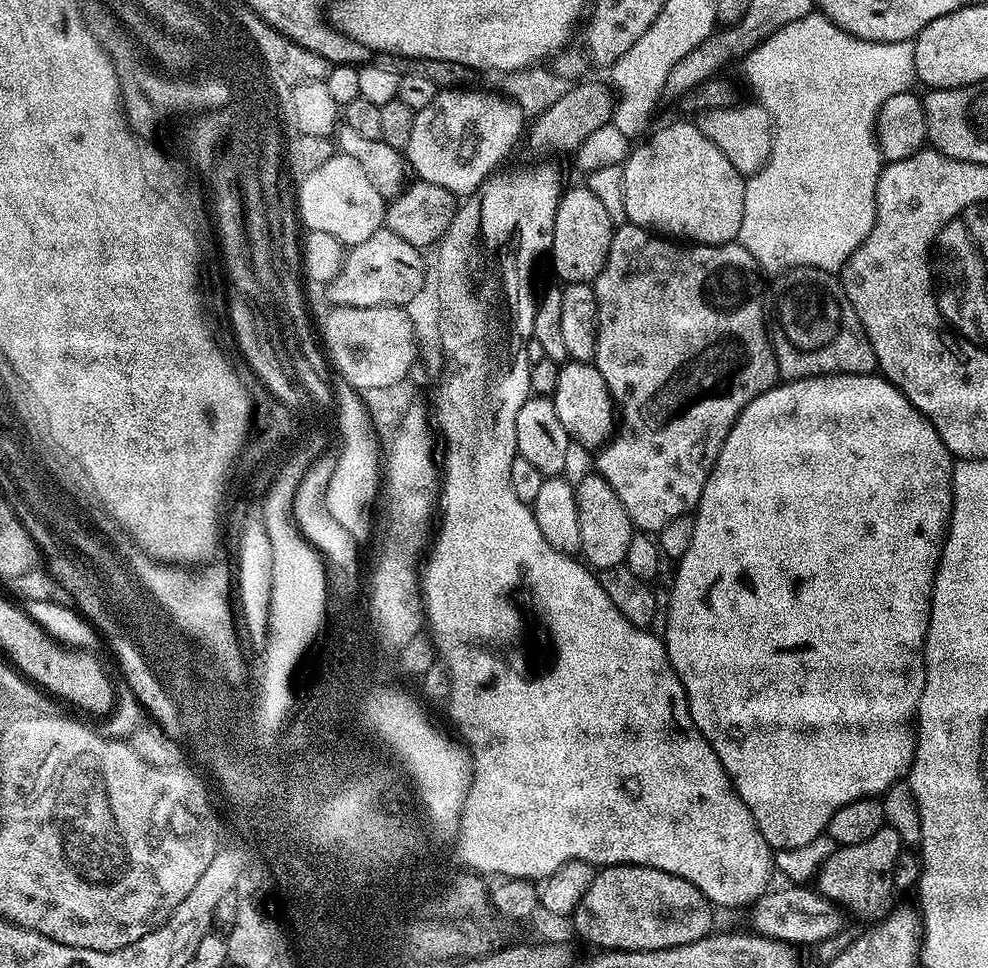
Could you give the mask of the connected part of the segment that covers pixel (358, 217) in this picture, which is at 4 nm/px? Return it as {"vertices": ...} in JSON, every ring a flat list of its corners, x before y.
{"vertices":[[335,154,318,170,303,177,299,184,298,216,307,231,322,230,334,234,341,244,351,246,366,242,370,234,385,227,386,197,374,190,374,182,370,182,366,170,362,170,354,158]]}

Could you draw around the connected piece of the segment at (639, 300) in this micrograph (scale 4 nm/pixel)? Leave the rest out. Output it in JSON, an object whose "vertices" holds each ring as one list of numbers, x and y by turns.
{"vertices":[[631,222,617,227,612,233,610,254,606,258,606,266,594,281,598,298,598,330,596,331,596,368,612,395,618,409,618,431,609,439,606,446,599,449,600,457,596,460,595,471,618,494,622,506,626,506,626,514,633,525,641,533,656,534,666,522,679,521,695,509,702,498,702,490,706,486,706,478,734,426,734,422,766,390,775,388,780,371,776,365,776,355,772,349,770,328,766,323,766,296,764,300,764,280,760,261,750,254,738,242,730,244,694,244,691,242,673,242,660,234,650,234,647,228,639,228]]}

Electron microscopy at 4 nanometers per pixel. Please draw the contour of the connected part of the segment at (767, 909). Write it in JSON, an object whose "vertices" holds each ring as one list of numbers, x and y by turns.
{"vertices":[[773,887,764,895,759,896,755,904,751,905,751,931,755,932,757,936,785,940,788,944,797,946,820,944,823,940,830,939,840,928,841,909,831,904,826,897,820,895,819,891,813,890,811,887,787,887]]}

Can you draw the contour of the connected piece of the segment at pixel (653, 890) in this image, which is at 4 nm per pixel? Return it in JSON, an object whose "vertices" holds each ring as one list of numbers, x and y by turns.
{"vertices":[[614,864,599,869,590,882,582,902,578,902,576,911,570,917,570,923,576,932,596,950,613,952,641,952,642,950,666,950,690,942,698,942,713,931,713,905,686,878,666,874,666,870,654,870,637,864]]}

